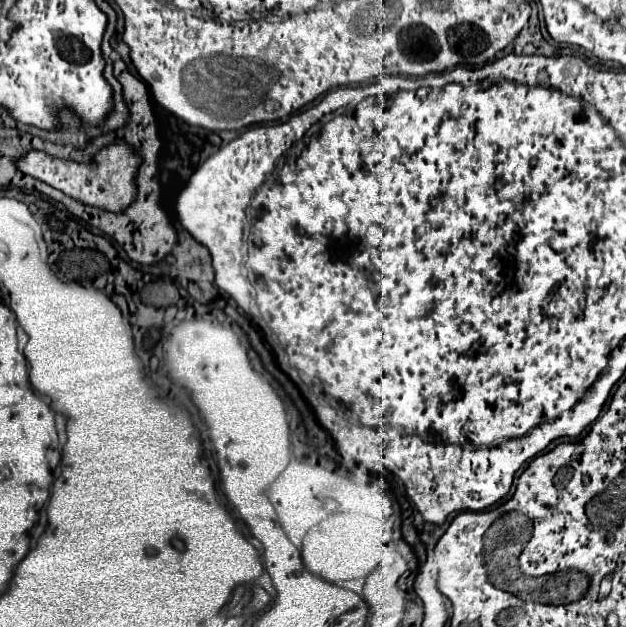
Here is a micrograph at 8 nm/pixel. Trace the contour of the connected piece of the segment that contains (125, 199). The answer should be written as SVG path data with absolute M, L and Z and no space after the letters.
M111 145L111 147L103 149L101 153L97 153L95 163L91 163L91 165L63 161L63 159L51 159L41 151L29 151L25 157L21 157L17 167L23 173L37 177L39 181L63 191L65 195L69 195L85 205L93 205L93 207L107 209L107 211L121 211L135 197L133 175L137 173L137 165L139 165L137 161L141 161L141 159L127 145Z

